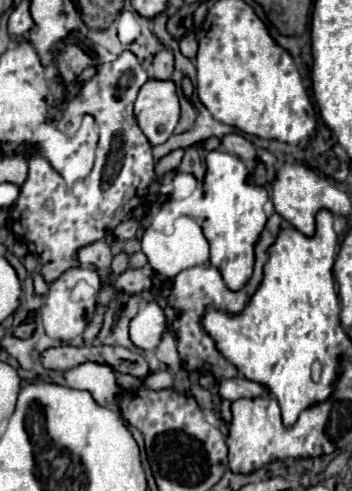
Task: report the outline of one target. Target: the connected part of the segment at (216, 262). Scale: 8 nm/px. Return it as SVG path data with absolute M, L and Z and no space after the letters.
M208 151L204 157L206 165L206 177L202 185L204 195L220 195L220 217L208 217L204 223L216 223L216 225L202 225L204 237L210 243L210 263L220 269L226 285L232 291L238 291L240 287L246 285L246 281L252 275L252 265L254 265L254 243L264 229L266 223L266 213L264 213L264 203L268 201L268 191L264 185L248 185L248 167L242 163L238 157L226 153L226 151Z

